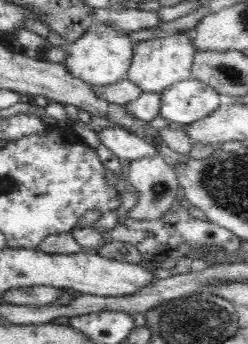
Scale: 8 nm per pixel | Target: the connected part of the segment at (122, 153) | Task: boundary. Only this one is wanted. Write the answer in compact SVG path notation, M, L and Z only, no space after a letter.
M99 128L97 137L100 138L100 143L120 160L132 162L132 160L142 160L142 158L154 158L159 154L156 146L150 145L123 128Z

